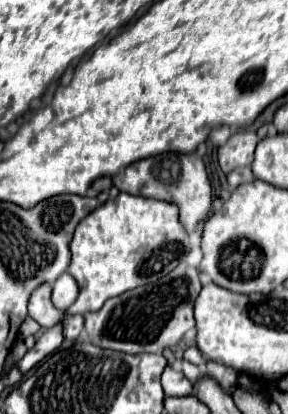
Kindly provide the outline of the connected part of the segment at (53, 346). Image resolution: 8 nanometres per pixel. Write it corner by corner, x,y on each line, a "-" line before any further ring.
56,325
56,327
52,327
52,329
46,329
44,331
44,335
36,341
36,345
32,347
32,349
28,349
28,353
18,361
18,369
20,369
20,373
22,375
26,375
36,363
40,363
46,355
50,355
50,353
54,353
58,347
60,347
60,343
62,343
62,329

